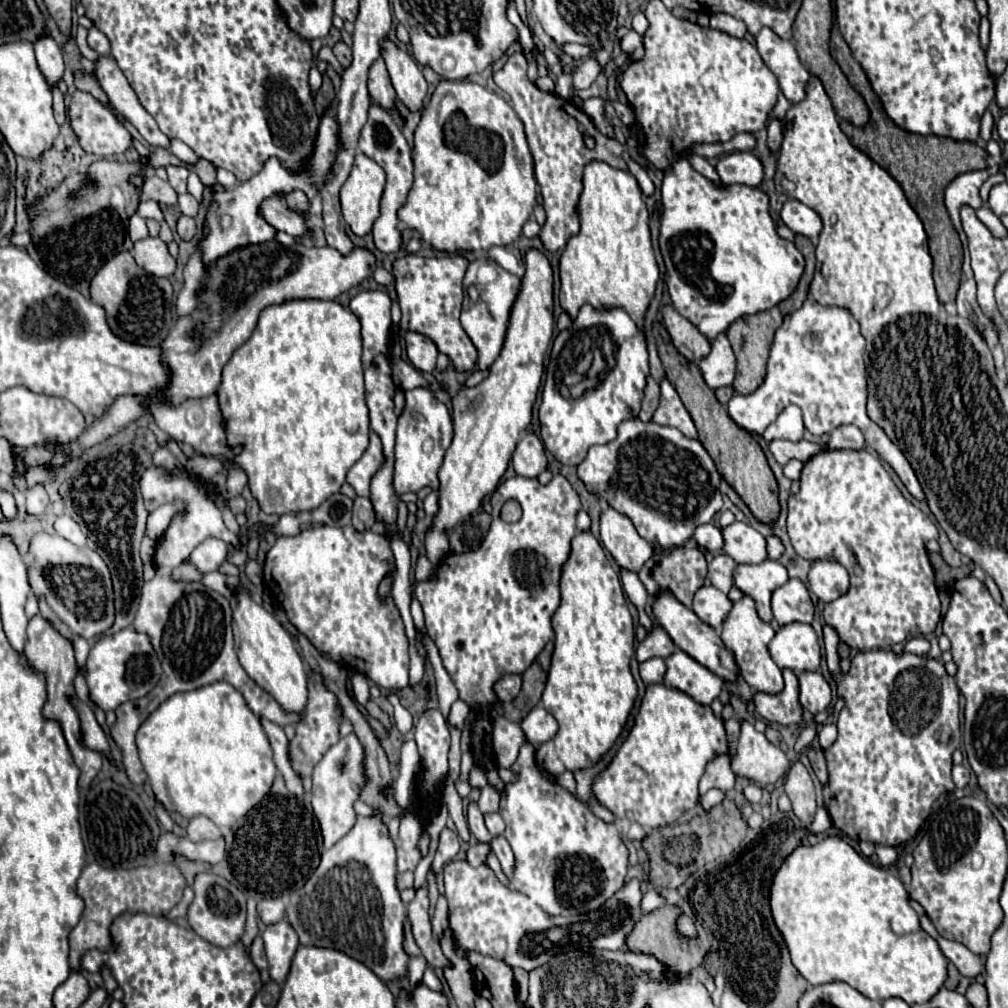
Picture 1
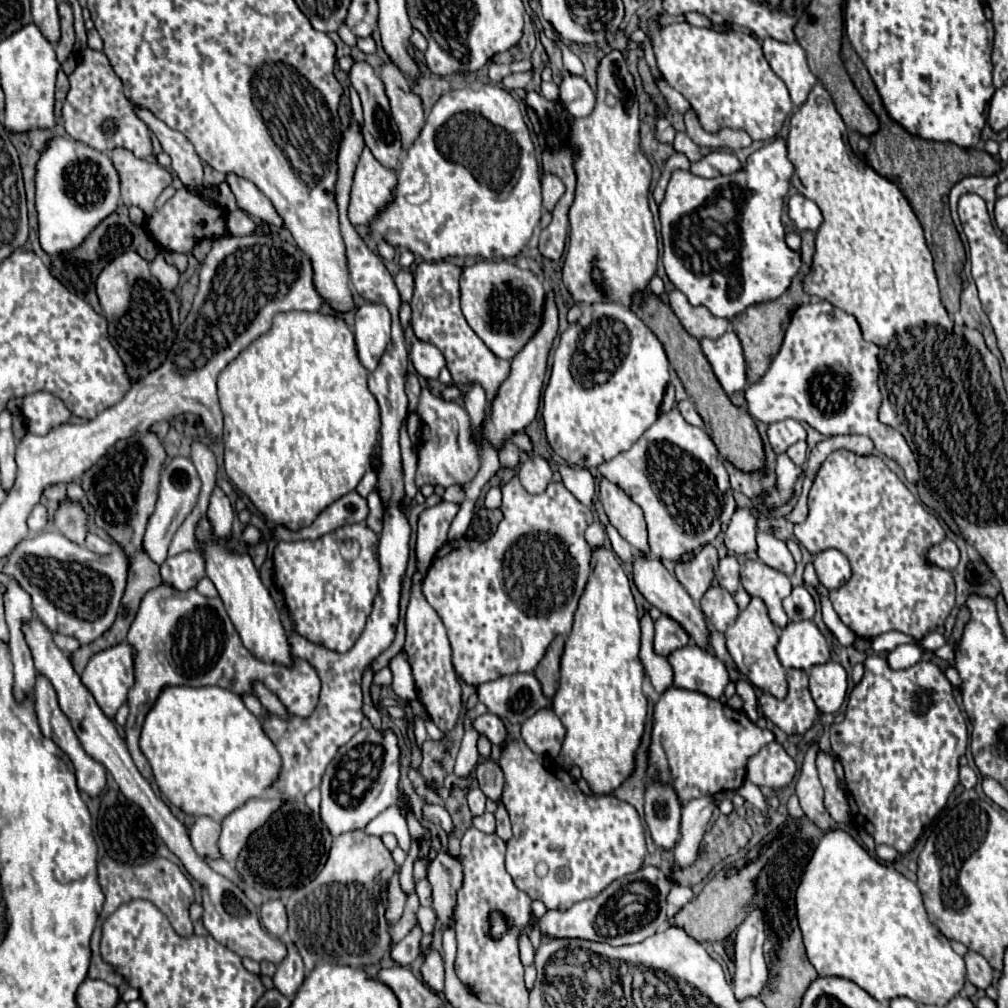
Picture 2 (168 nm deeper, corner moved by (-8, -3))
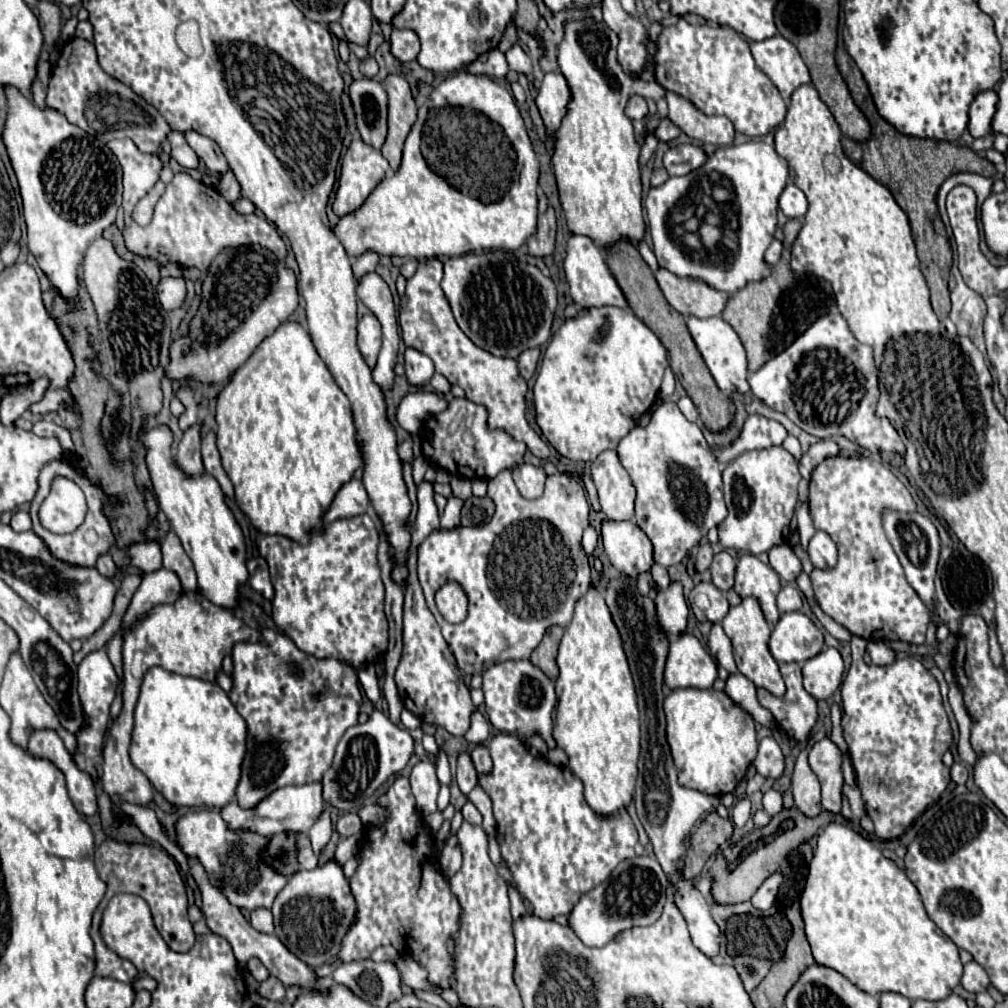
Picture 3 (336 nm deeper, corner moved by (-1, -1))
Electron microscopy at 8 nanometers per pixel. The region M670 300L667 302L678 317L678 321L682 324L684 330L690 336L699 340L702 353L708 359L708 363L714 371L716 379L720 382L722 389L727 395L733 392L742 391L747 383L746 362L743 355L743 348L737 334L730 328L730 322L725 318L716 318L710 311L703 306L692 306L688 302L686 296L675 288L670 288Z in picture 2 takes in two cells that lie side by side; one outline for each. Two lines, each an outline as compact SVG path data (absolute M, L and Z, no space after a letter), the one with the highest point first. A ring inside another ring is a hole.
M670 290L670 300L667 298L670 308L684 330L696 340L718 339L730 328L730 322L725 318L716 318L703 306L692 306L680 290Z
M727 329L718 339L703 338L699 342L724 392L729 395L742 391L747 383L747 366L740 339L733 329Z

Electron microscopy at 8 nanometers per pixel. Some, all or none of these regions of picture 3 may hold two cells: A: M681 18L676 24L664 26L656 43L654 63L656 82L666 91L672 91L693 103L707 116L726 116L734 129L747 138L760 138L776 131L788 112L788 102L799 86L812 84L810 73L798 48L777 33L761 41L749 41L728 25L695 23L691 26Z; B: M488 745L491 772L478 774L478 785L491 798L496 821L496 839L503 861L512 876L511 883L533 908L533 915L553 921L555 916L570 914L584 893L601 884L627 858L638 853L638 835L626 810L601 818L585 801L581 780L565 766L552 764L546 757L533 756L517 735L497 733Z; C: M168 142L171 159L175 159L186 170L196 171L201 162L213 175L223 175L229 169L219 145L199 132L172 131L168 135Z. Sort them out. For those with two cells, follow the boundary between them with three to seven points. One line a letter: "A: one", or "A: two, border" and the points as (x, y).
A: two, border (749, 41), (748, 47), (754, 63), (770, 79), (787, 102)
B: one
C: two, border (182, 133), (181, 135), (184, 140), (201, 161)

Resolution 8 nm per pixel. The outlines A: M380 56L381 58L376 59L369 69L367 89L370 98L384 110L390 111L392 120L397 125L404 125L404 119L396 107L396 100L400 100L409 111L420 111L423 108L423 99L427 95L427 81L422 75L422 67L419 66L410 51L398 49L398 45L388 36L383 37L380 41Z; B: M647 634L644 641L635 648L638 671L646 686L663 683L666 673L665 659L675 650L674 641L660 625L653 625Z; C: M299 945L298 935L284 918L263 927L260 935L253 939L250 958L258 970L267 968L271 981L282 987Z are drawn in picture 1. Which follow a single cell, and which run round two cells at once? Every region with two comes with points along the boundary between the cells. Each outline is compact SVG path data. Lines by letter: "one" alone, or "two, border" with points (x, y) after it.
A: two, border (380, 58), (385, 63), (397, 98)
B: two, border (664, 660), (659, 656), (652, 656), (639, 662)
C: two, border (260, 934), (264, 945), (267, 967)

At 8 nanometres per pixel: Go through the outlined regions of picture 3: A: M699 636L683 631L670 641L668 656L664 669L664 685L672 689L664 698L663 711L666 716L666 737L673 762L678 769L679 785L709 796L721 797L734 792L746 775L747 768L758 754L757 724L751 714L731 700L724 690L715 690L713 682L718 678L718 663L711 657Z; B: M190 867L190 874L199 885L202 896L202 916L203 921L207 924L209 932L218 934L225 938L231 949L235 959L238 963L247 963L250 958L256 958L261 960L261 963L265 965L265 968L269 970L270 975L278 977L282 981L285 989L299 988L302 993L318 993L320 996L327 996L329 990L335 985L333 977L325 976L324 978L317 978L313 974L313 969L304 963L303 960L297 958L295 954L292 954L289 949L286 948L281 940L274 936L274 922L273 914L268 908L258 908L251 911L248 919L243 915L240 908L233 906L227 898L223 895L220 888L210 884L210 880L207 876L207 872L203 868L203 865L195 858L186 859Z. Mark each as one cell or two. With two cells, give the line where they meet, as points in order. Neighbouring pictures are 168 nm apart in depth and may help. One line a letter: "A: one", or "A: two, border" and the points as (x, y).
A: two, border (712, 687), (680, 687), (672, 689)
B: two, border (248, 919), (248, 922), (259, 931), (273, 935)

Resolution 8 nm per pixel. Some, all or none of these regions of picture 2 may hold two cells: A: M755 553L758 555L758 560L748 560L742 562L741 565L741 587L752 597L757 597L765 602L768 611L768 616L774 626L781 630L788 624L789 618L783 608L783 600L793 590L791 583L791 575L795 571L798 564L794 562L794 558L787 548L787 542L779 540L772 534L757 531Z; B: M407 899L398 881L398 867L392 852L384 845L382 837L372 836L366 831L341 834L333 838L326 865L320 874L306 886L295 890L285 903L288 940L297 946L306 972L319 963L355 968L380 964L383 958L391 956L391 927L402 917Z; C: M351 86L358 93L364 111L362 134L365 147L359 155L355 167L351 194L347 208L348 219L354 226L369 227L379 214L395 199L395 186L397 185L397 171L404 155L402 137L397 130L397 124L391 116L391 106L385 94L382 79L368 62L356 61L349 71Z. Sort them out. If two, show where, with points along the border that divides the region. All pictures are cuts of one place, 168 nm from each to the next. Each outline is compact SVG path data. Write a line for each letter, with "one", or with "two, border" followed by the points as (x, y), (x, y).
A: two, border (758, 559), (774, 568), (790, 577)
B: two, border (397, 874), (386, 887), (386, 911), (384, 915), (386, 920), (392, 925)
C: two, border (365, 147), (383, 165), (396, 173)

